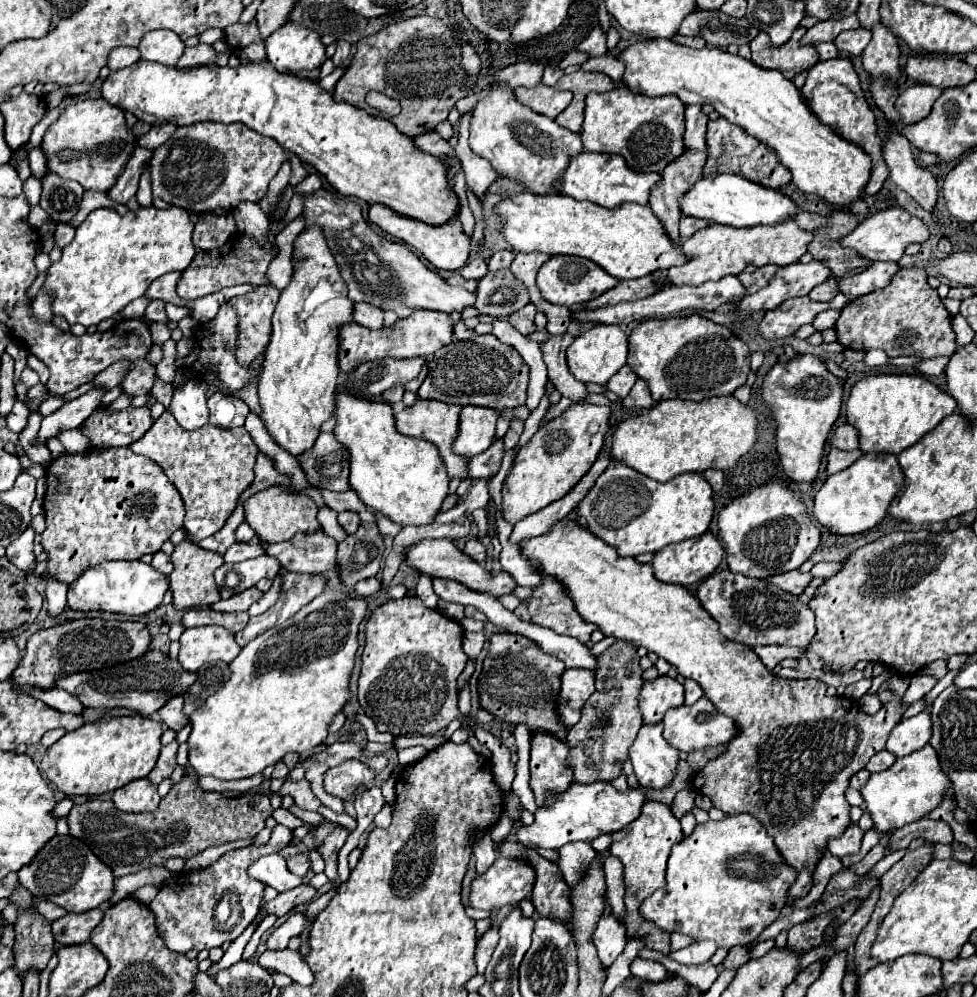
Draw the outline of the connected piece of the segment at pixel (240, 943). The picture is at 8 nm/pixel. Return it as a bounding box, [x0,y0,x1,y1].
[207,912,261,980]

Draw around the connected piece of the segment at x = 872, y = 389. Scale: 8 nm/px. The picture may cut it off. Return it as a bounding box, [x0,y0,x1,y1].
[847,374,957,454]

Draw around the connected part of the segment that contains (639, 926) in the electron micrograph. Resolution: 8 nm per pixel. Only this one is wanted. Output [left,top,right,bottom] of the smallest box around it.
[611,800,683,954]

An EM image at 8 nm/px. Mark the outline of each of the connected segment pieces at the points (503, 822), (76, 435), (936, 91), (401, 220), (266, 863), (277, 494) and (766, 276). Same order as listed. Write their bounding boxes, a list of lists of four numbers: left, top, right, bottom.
[[491,809,513,845],[57,428,91,454],[895,84,943,124],[369,204,471,270],[249,854,303,892],[243,488,319,542],[737,264,777,294]]

